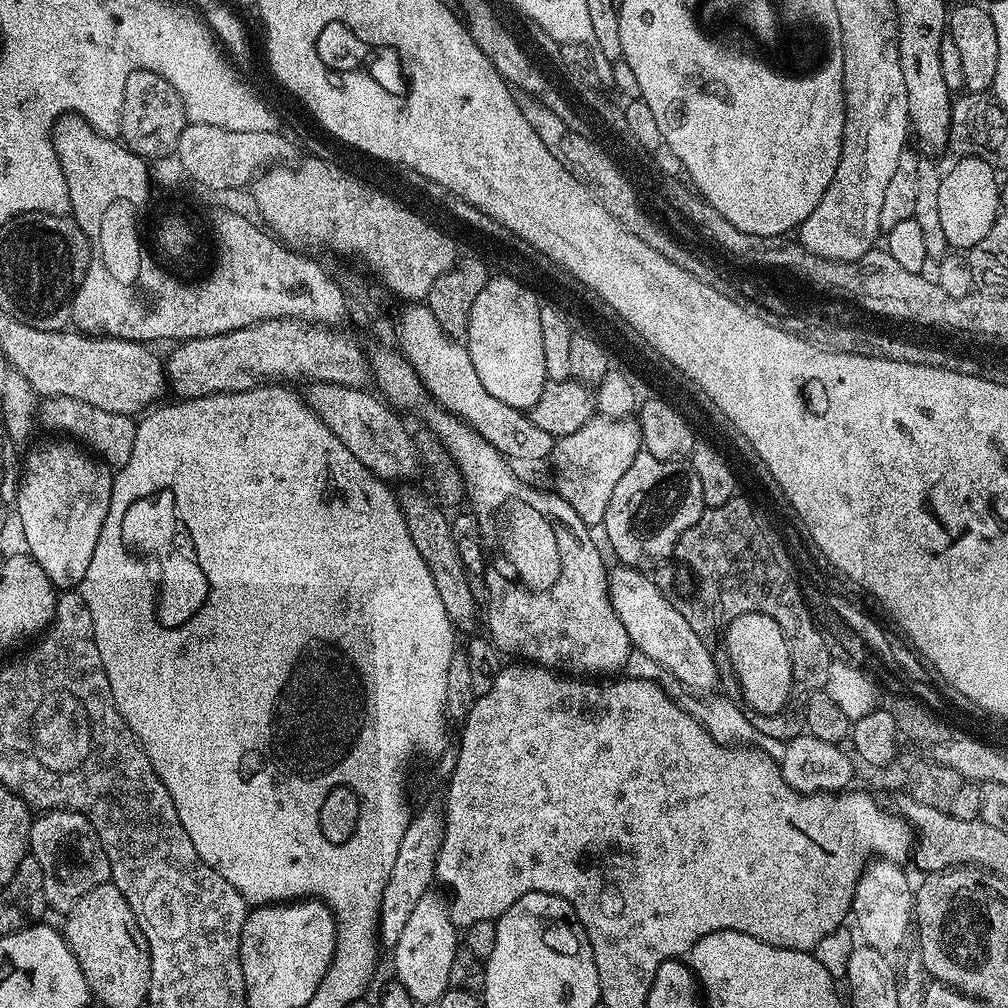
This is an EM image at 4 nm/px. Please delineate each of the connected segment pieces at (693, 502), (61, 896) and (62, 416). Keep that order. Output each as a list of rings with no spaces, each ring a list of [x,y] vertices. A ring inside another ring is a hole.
[[[642,450],[610,494],[610,506],[602,513],[604,532],[623,567],[652,570],[648,568],[673,559],[678,538],[698,522],[705,507],[702,482],[691,466],[679,460],[659,460]]]
[[[41,811],[30,826],[28,850],[42,869],[42,886],[53,913],[66,914],[82,894],[90,894],[90,890],[111,881],[110,858],[106,858],[106,850],[102,850],[102,842],[92,823],[77,812]]]
[[[47,397],[38,408],[38,424],[40,428],[41,426],[49,428],[52,431],[49,433],[63,434],[65,437],[79,442],[85,449],[91,450],[97,457],[102,458],[105,464],[116,470],[127,468],[130,458],[134,454],[137,421],[133,417],[98,410],[98,406],[90,406],[86,402],[78,402],[74,398]]]

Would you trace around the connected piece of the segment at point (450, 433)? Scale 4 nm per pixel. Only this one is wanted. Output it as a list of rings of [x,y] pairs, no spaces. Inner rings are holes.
[[[428,402],[425,403],[426,406],[424,408],[424,420],[426,423],[427,431],[433,432],[435,436],[440,439],[442,442],[442,446],[446,446],[446,450],[452,457],[454,458],[454,462],[458,466],[458,470],[462,474],[464,478],[464,490],[466,493],[466,500],[467,503],[470,505],[472,503],[472,507],[470,507],[470,512],[473,517],[478,521],[479,527],[482,529],[483,535],[486,537],[488,535],[488,540],[486,538],[486,548],[487,551],[490,553],[490,555],[487,557],[486,563],[484,565],[484,578],[485,578],[485,586],[487,588],[487,599],[486,599],[486,606],[488,606],[488,632],[487,635],[490,637],[493,644],[496,645],[497,648],[500,649],[501,653],[507,654],[508,652],[510,655],[512,655],[512,658],[519,658],[521,661],[530,663],[530,664],[539,664],[542,668],[549,668],[551,672],[555,672],[557,674],[563,674],[569,678],[612,678],[615,677],[617,674],[624,672],[624,667],[626,666],[626,662],[630,658],[630,654],[634,651],[632,643],[630,642],[630,638],[626,634],[626,628],[622,626],[622,622],[618,622],[618,614],[614,614],[614,606],[612,605],[612,602],[610,598],[608,597],[608,573],[609,569],[607,567],[604,568],[604,560],[602,557],[600,557],[600,548],[598,545],[595,544],[594,541],[592,541],[592,536],[590,533],[588,533],[588,528],[586,525],[585,517],[579,516],[578,514],[574,514],[574,510],[569,506],[568,503],[563,500],[560,496],[556,495],[555,491],[548,490],[548,492],[539,492],[536,488],[531,488],[528,484],[523,484],[522,481],[519,480],[518,477],[516,477],[516,472],[511,463],[499,452],[498,450],[494,450],[494,446],[490,446],[490,442],[486,442],[486,438],[482,438],[480,434],[475,432],[471,428],[470,425],[467,424],[464,420],[459,420],[458,417],[456,417],[454,414],[450,414],[447,412],[445,408],[437,408],[435,404]]]

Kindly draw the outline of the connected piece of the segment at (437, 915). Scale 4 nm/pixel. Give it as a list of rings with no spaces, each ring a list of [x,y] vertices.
[[[429,894],[418,901],[402,934],[398,934],[396,947],[390,952],[396,967],[395,979],[420,1006],[435,1005],[444,997],[450,987],[450,966],[454,966],[458,951],[458,929],[452,923],[445,897],[441,896]]]

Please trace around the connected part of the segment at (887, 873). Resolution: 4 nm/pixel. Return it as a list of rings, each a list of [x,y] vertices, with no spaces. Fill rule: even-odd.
[[[876,858],[865,867],[856,884],[852,899],[852,912],[856,916],[855,931],[859,939],[874,950],[893,954],[908,936],[914,924],[914,884],[908,881],[899,863]],[[860,931],[860,932],[859,932]],[[861,936],[861,937],[860,937]]]

